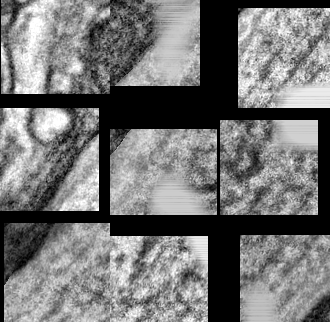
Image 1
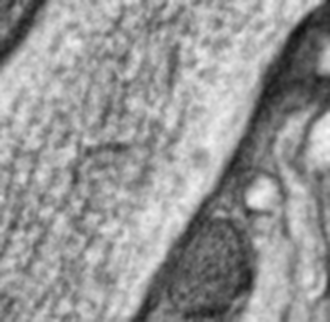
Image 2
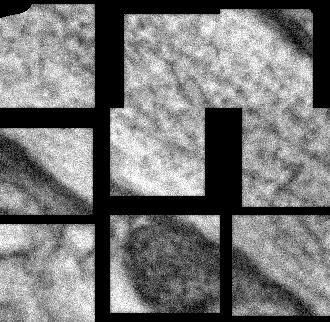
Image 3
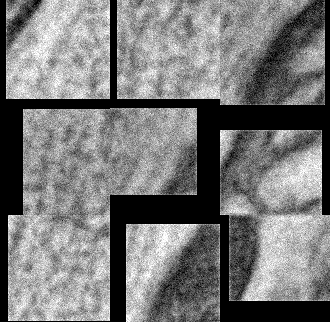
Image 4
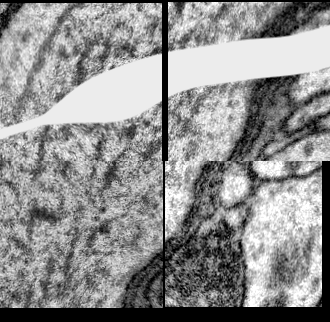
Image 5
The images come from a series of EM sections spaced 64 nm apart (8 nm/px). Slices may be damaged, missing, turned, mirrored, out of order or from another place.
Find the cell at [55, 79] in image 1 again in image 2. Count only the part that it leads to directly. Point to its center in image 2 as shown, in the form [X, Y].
[263, 224]

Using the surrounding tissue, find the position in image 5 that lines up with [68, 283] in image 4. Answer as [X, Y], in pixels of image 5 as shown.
[62, 281]

